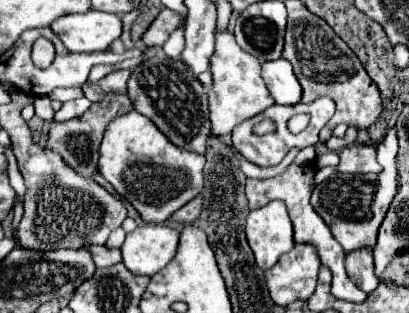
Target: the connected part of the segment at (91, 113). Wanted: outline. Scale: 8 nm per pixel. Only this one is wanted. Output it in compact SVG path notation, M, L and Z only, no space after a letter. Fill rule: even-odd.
M107 94L101 102L95 102L83 116L71 118L67 122L53 122L49 128L47 144L45 148L51 152L57 152L75 172L79 172L85 178L93 178L97 174L97 160L99 160L99 144L103 140L105 126L121 116L133 110L131 100L125 94Z

